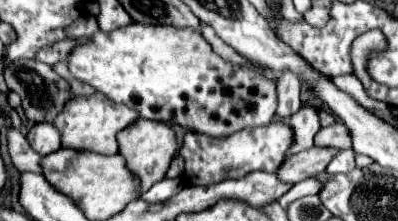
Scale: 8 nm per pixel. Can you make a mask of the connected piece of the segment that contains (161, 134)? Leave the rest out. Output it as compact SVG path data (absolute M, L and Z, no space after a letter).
M139 117L137 121L133 121L129 127L125 127L119 133L119 151L127 159L127 167L131 167L131 171L135 171L139 175L139 179L143 183L143 191L147 191L153 183L157 183L159 179L165 177L177 149L179 149L179 145L177 145L175 131L169 123L163 123L163 121Z

